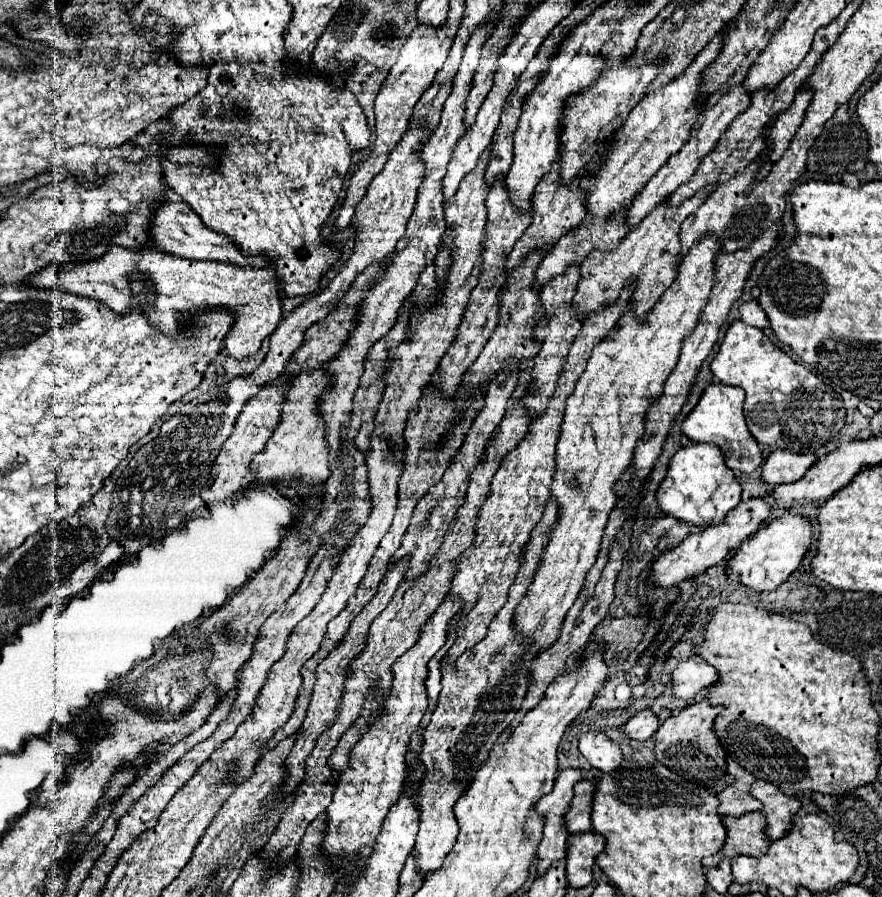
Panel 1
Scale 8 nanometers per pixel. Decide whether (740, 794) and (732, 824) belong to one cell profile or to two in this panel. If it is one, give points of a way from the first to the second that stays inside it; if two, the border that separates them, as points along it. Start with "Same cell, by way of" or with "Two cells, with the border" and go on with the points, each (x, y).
Two cells, with the border (723, 818), (727, 816), (737, 817), (747, 815), (748, 813), (753, 813), (756, 811), (762, 812)

